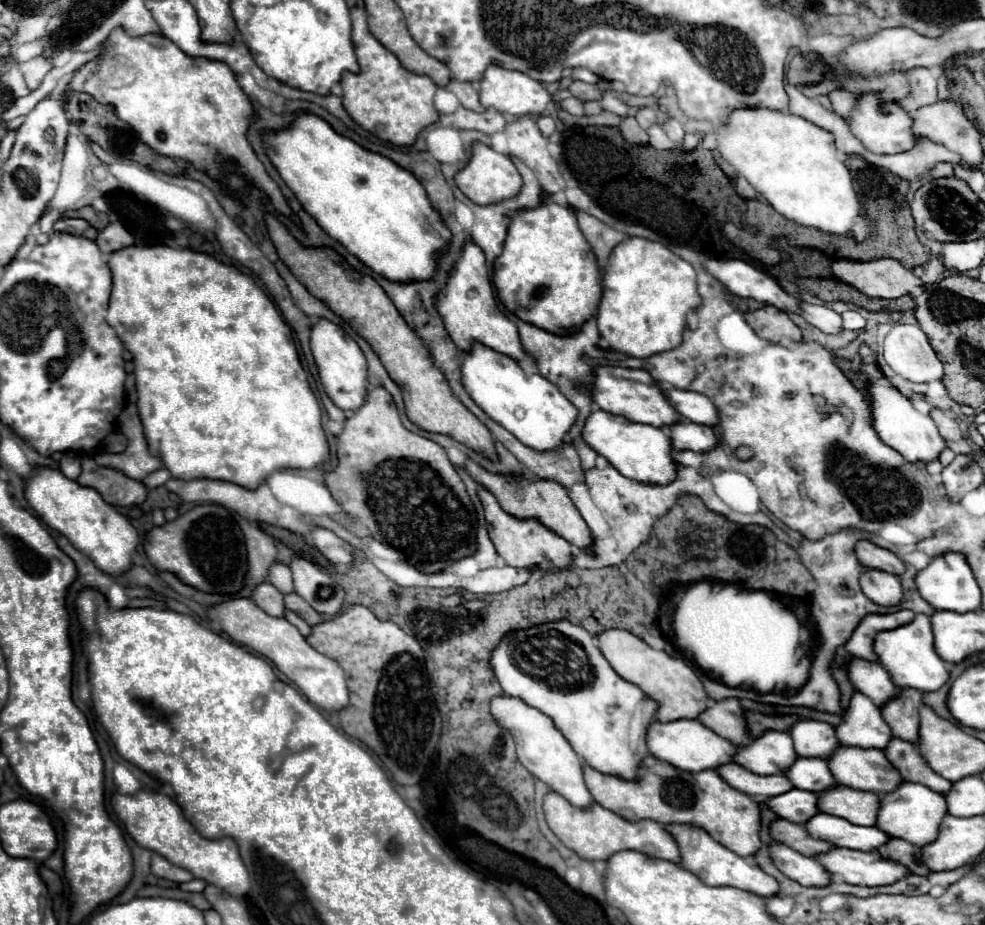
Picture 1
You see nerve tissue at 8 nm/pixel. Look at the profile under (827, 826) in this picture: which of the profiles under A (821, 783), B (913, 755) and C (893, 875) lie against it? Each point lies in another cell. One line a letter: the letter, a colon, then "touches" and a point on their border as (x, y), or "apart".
A: apart
B: apart
C: touches (856, 849)

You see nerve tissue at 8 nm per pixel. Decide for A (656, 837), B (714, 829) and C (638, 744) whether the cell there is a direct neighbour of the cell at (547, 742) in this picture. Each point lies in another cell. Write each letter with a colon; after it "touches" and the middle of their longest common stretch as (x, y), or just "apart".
A: touches (571, 803)
B: touches (587, 786)
C: touches (553, 725)

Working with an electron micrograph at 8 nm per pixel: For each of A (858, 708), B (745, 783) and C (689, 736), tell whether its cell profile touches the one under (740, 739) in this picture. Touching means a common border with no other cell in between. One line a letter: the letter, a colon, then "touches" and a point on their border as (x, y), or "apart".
A: apart
B: apart
C: touches (717, 733)

